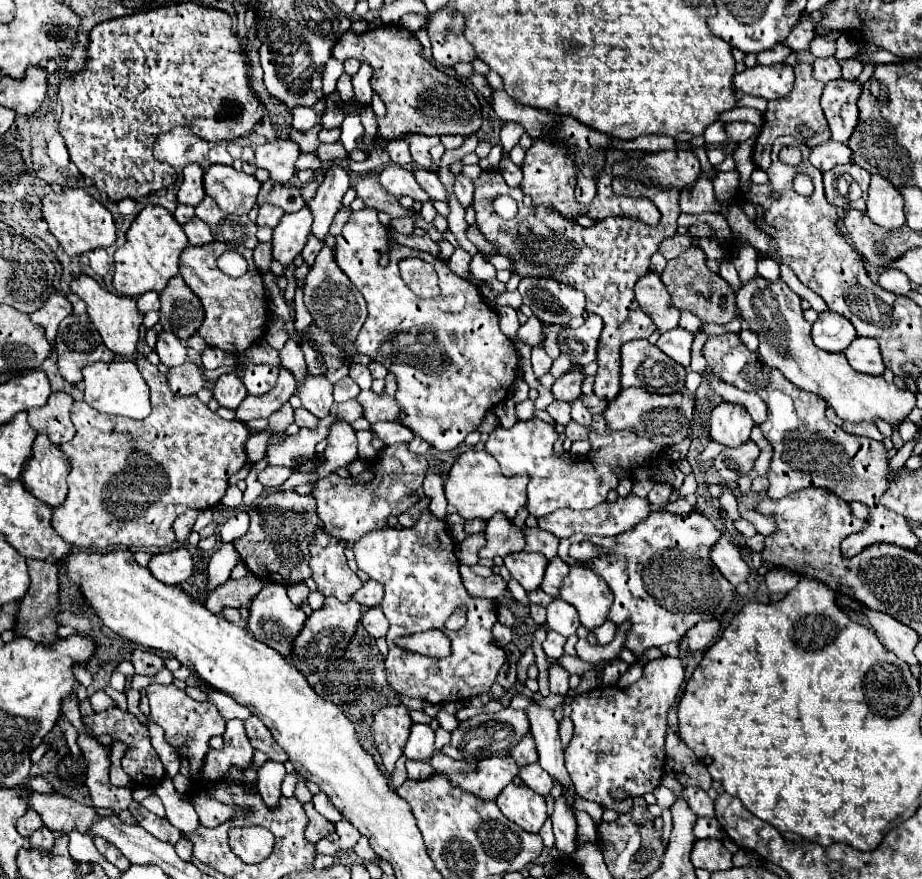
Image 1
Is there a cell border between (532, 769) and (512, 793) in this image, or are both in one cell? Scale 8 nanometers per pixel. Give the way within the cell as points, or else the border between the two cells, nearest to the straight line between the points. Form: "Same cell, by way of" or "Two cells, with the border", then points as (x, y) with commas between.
Two cells, with the border (519, 775), (519, 778), (529, 788), (545, 797)

